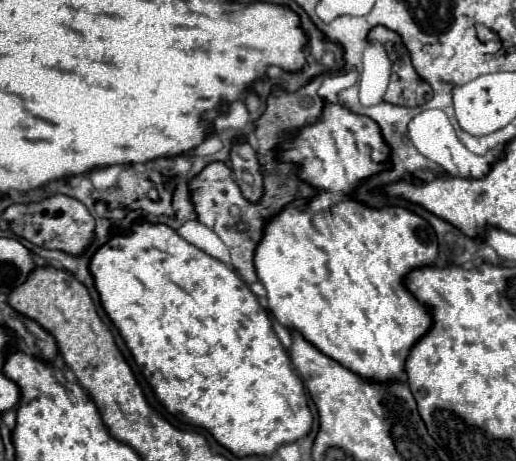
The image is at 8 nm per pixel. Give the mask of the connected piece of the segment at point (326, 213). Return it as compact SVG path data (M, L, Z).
M326 102L324 106L324 114L316 124L310 124L306 128L300 130L300 136L296 136L296 144L292 144L292 148L288 148L288 160L292 160L294 164L300 164L300 178L308 184L312 184L314 188L318 188L318 194L312 200L302 200L298 198L294 204L286 206L282 210L280 216L276 216L272 222L266 224L264 228L264 240L258 244L256 248L256 272L258 272L258 280L264 284L266 288L266 296L268 296L268 310L274 314L274 318L288 328L290 332L298 332L302 334L304 340L308 340L312 346L316 346L322 354L326 354L328 358L336 360L338 364L342 364L344 368L352 370L354 374L358 374L364 380L370 382L390 382L390 380L400 380L400 374L404 374L404 366L406 366L406 358L412 350L412 346L430 330L432 326L432 310L418 302L414 298L414 294L404 286L404 278L416 270L416 268L426 268L432 266L438 258L438 244L436 244L436 234L432 232L432 226L428 222L424 222L420 216L412 214L406 208L396 208L396 206L388 206L382 210L374 210L368 208L364 204L358 204L350 198L352 190L360 184L360 180L364 180L366 176L372 176L384 168L388 168L388 148L384 148L384 140L380 140L380 128L376 128L374 120L368 120L366 116L356 116L354 112L348 112L346 108L340 108L340 104L336 102Z

